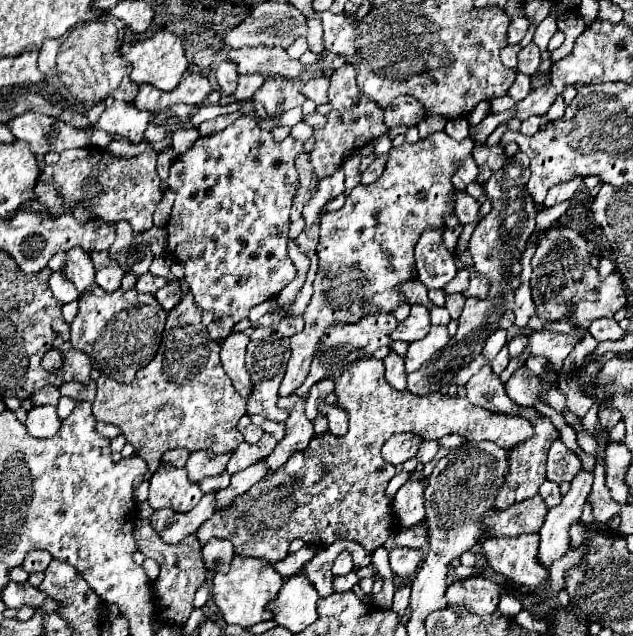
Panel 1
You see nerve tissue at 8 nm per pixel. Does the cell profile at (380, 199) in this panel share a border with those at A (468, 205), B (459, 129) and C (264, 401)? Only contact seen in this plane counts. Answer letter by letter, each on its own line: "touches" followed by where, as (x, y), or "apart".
A: touches (452, 201)
B: touches (453, 138)
C: touches (285, 366)

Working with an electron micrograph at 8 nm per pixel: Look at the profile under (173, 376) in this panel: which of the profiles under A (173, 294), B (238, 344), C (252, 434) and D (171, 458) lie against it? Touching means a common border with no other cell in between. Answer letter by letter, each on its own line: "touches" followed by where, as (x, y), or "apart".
A: touches (175, 304)
B: touches (228, 375)
C: touches (238, 429)
D: touches (172, 449)

